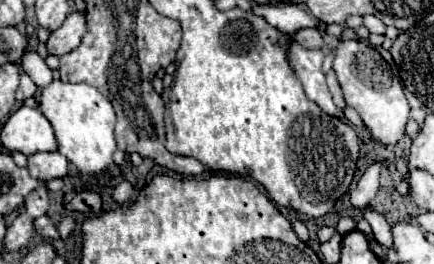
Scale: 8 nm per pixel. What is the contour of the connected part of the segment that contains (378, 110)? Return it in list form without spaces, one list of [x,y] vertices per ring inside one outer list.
[[[341,39],[341,43],[335,47],[333,71],[343,89],[347,105],[361,115],[373,139],[383,145],[395,145],[405,135],[405,125],[409,121],[409,103],[399,79],[391,73],[389,63],[379,55],[379,51],[359,39]]]

